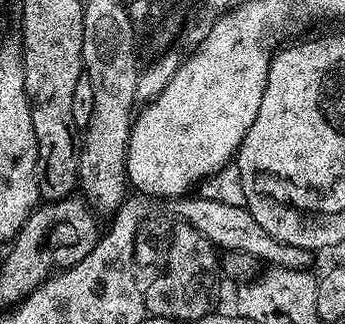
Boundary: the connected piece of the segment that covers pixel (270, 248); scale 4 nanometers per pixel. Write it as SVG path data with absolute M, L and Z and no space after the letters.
M186 195L174 200L172 205L174 209L172 212L180 220L195 227L195 231L199 231L199 235L206 237L218 250L243 251L255 255L255 258L269 267L308 270L312 266L314 254L310 250L303 247L291 247L287 243L275 239L275 235L267 235L267 231L263 231L263 227L259 227L259 222L250 209L219 203L200 195Z

